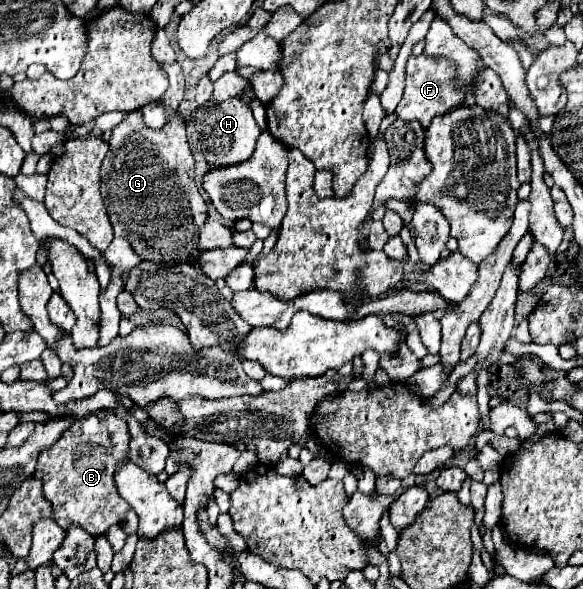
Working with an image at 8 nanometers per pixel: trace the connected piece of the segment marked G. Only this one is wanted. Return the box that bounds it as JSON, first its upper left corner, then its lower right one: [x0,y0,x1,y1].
[101,110,207,262]

